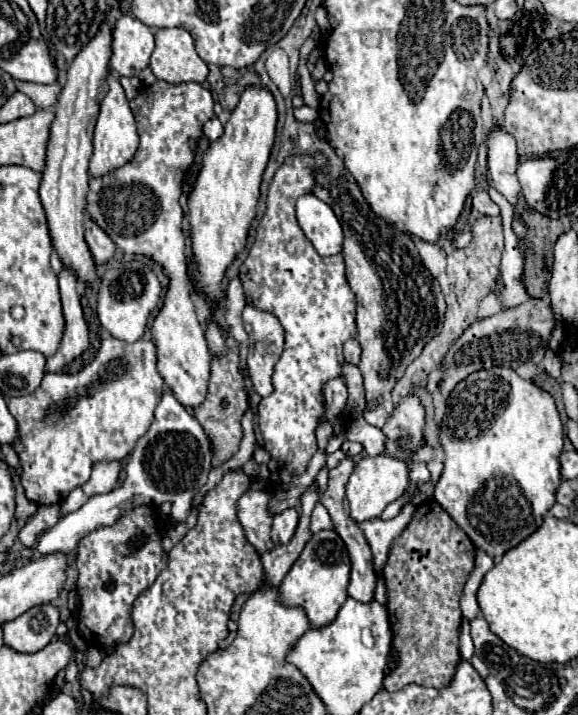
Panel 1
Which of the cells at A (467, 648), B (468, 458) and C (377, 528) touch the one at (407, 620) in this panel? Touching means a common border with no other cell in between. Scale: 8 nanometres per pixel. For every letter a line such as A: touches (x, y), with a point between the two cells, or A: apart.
A: touches (458, 639)
B: touches (455, 522)
C: touches (396, 537)

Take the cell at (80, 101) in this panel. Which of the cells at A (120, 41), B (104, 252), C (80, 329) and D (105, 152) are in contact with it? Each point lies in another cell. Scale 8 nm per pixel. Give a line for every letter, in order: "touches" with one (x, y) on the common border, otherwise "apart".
A: touches (111, 46)
B: touches (88, 245)
C: touches (73, 273)
D: touches (95, 124)

